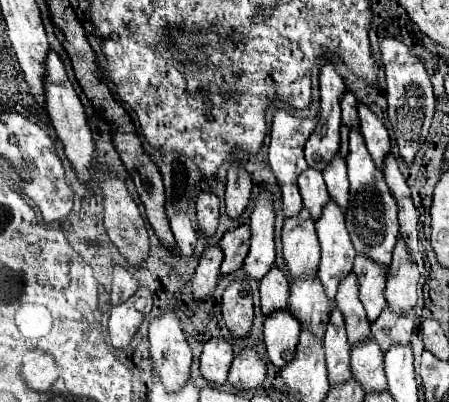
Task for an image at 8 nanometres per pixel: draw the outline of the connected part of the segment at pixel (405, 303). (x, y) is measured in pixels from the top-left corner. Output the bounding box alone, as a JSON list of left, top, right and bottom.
[386,235,418,311]

